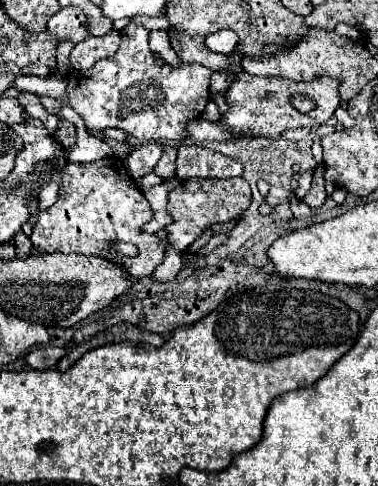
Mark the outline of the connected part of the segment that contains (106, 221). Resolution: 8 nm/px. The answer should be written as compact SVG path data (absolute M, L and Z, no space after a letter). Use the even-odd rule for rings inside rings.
M101 159L93 163L67 163L61 181L63 195L53 207L43 211L33 227L31 243L33 255L37 253L83 253L99 255L129 273L131 277L147 277L163 261L167 251L167 239L159 239L153 233L145 233L141 227L153 219L153 212L145 195L127 175L121 159ZM111 243L133 243L139 253L137 257L125 257L123 261L115 259Z

